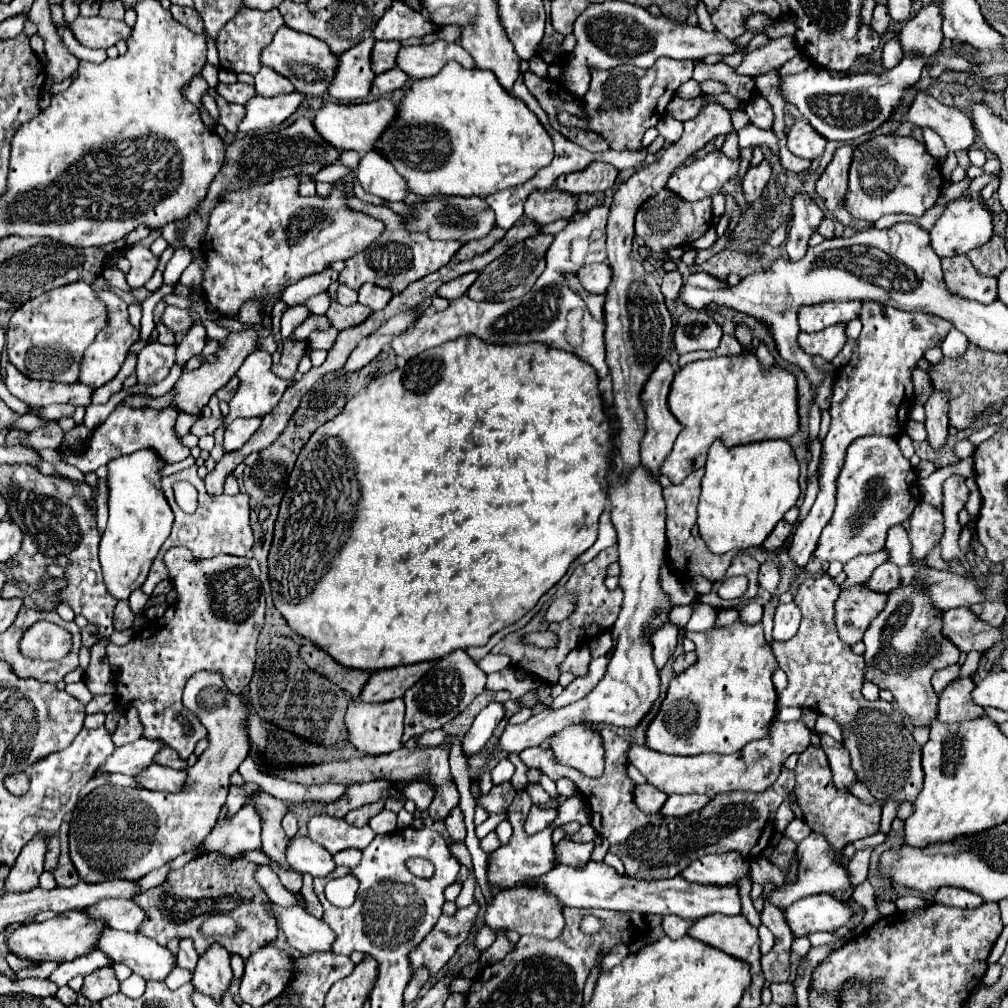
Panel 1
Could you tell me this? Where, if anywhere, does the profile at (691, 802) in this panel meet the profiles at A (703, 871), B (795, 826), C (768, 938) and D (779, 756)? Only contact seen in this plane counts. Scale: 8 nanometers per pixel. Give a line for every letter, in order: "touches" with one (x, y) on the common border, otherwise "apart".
A: apart
B: apart
C: apart
D: touches (692, 793)

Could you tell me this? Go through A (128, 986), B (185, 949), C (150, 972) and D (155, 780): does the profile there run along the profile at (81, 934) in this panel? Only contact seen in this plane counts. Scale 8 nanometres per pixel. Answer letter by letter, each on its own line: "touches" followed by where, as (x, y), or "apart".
A: apart
B: apart
C: touches (98, 936)
D: apart

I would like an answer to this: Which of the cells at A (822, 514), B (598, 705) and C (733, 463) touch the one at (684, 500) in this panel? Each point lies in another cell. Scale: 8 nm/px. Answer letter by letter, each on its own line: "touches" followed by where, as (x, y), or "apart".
A: apart
B: touches (665, 519)
C: touches (713, 551)

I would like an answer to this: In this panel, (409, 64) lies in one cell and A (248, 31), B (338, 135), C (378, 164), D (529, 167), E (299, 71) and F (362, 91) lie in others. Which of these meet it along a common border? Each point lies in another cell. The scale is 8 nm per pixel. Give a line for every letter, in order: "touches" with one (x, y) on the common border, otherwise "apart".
A: apart
B: apart
C: apart
D: touches (442, 68)
E: apart
F: apart

